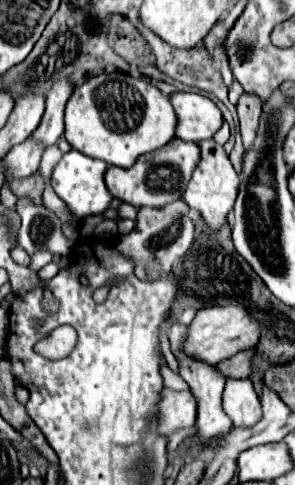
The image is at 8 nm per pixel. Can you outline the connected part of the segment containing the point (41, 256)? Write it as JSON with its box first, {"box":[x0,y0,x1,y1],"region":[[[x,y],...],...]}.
{"box":[29,248,52,272],"region":[[[42,248],[31,256],[29,268],[38,272],[43,266],[52,261],[52,255],[46,248]]]}

